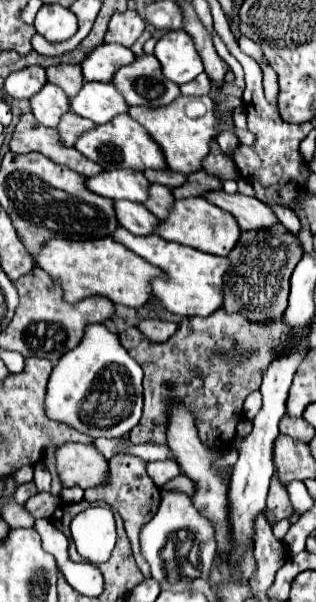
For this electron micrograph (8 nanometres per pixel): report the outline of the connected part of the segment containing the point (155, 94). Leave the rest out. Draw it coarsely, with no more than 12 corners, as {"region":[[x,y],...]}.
{"region":[[154,55],[120,67],[112,83],[128,105],[162,107],[180,87]]}

